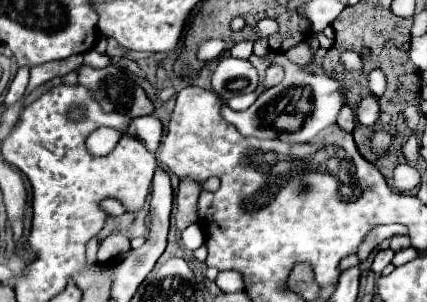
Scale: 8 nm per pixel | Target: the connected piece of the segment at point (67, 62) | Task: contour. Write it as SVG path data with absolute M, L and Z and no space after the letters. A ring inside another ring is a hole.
M73 55L73 57L67 57L67 59L61 59L61 61L51 61L51 63L45 63L45 65L39 65L39 67L33 67L31 69L31 81L29 81L29 91L53 77L63 77L67 75L69 71L81 67L83 63L83 55Z

